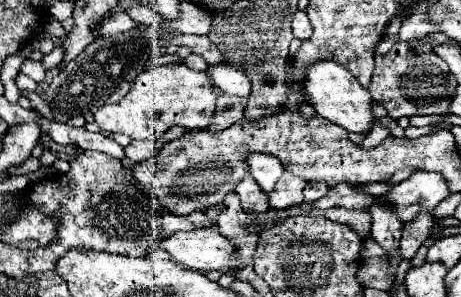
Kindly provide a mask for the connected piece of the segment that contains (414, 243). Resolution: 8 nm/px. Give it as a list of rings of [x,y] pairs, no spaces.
[[[420,213],[414,221],[404,225],[402,231],[402,241],[400,241],[400,255],[402,259],[412,259],[416,255],[416,251],[420,249],[420,245],[430,237],[432,233],[432,213]]]

